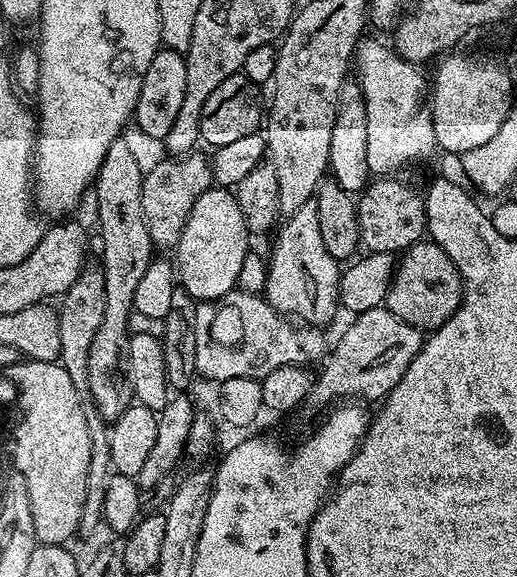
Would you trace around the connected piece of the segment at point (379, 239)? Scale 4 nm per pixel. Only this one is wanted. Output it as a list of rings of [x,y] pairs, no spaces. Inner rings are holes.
[[[375,178],[358,193],[357,218],[359,238],[367,252],[393,252],[402,254],[418,240],[424,239],[427,230],[427,215],[423,196],[415,193],[407,184],[395,180],[399,178]]]

